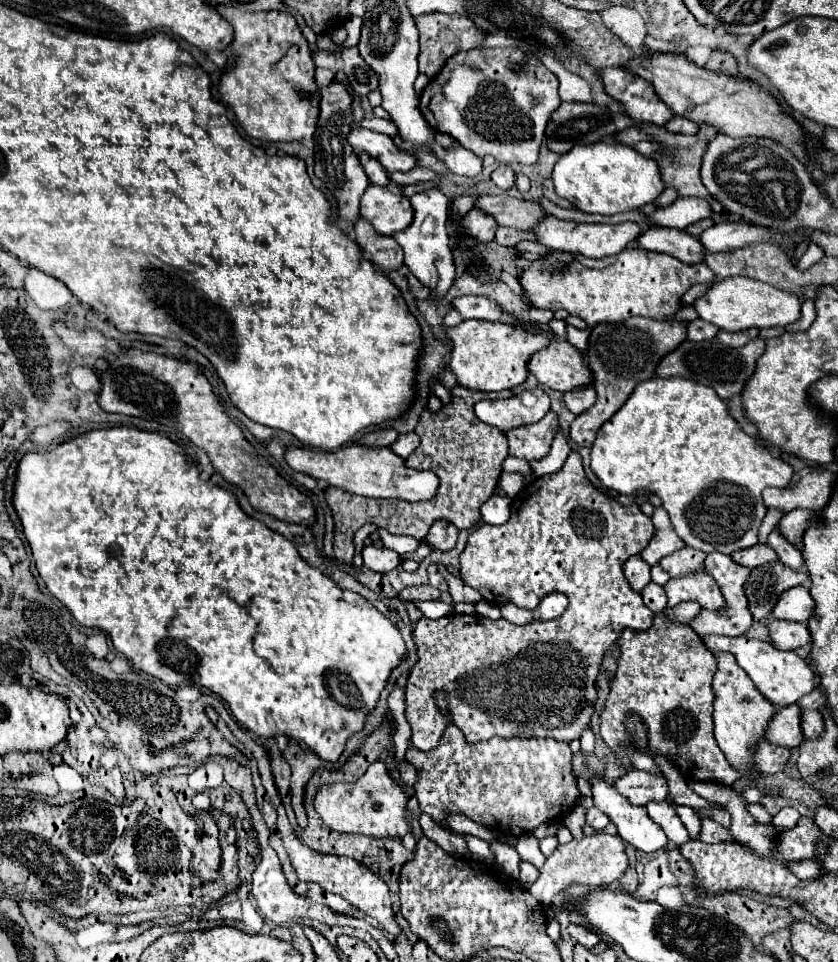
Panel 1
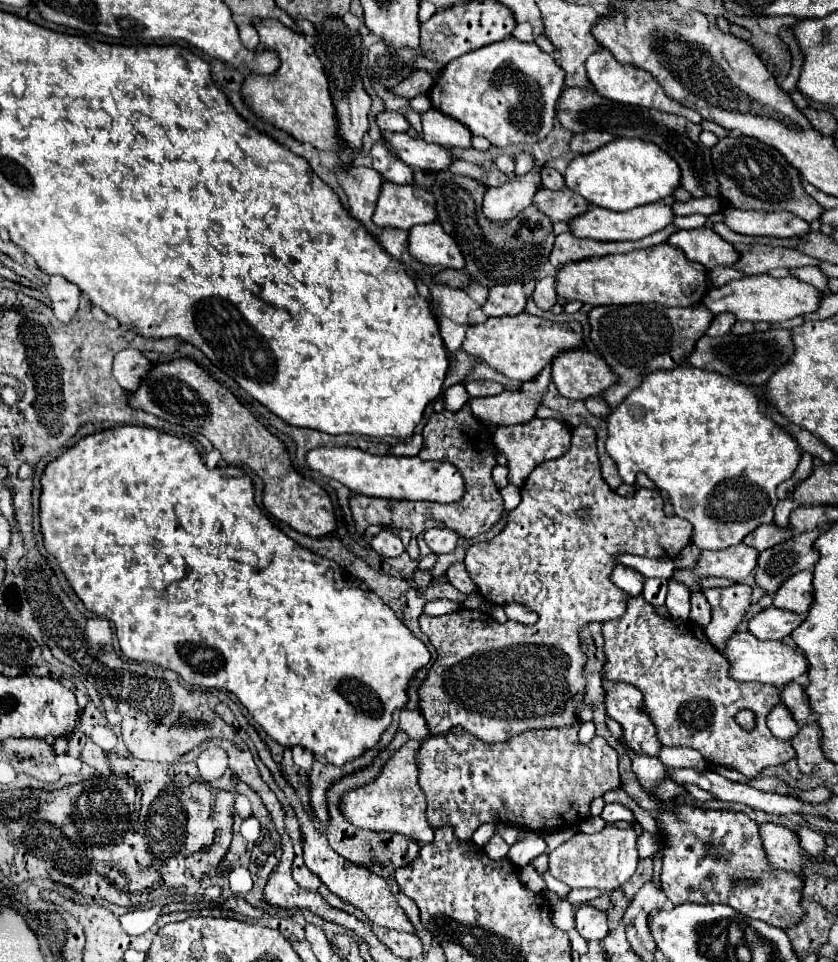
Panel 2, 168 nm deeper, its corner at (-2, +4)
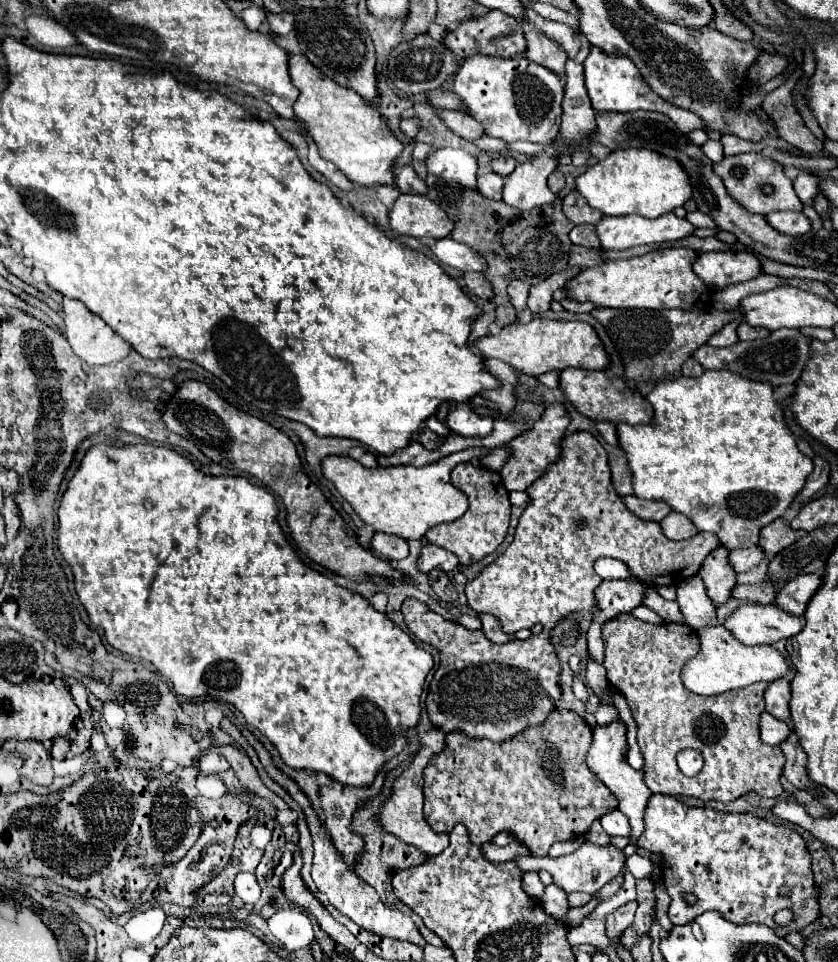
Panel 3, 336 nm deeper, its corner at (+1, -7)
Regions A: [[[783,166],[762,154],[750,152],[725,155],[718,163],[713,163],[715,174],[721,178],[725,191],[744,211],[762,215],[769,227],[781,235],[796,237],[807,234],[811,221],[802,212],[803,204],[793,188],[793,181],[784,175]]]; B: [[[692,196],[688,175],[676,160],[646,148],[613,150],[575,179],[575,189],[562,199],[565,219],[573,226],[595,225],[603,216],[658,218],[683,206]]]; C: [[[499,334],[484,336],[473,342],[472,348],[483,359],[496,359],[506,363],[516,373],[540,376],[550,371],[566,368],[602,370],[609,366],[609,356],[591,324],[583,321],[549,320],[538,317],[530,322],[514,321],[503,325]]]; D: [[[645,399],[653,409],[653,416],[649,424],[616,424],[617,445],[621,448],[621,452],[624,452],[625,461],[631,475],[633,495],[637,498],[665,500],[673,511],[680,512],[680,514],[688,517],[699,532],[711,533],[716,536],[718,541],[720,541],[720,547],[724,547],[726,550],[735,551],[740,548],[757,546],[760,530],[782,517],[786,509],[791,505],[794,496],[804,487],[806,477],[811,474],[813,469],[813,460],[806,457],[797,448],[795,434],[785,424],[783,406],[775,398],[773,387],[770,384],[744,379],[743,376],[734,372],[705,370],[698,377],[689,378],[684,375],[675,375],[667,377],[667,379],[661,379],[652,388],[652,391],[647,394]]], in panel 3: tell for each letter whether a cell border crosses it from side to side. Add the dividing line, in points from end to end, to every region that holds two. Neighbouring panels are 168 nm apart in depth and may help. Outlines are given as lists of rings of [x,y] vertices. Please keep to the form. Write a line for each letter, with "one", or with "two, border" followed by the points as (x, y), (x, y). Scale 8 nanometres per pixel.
A: two, border (801, 212), (791, 210), (771, 211), (765, 217)
B: two, border (575, 188), (590, 206), (603, 215)
C: one
D: one

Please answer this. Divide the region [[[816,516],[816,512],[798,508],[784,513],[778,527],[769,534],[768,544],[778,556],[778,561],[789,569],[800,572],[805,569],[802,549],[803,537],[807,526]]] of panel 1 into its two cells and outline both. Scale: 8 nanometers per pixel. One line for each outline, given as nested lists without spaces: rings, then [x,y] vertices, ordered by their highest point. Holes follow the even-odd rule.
[[[798,508],[789,513],[784,513],[781,521],[778,523],[778,533],[784,537],[788,543],[794,545],[798,550],[804,548],[803,537],[807,526],[810,525],[816,516],[816,512],[809,509]]]
[[[778,528],[773,529],[769,534],[768,544],[772,547],[778,556],[778,561],[789,569],[800,572],[805,569],[802,550],[798,550],[788,543],[787,540],[778,533]]]

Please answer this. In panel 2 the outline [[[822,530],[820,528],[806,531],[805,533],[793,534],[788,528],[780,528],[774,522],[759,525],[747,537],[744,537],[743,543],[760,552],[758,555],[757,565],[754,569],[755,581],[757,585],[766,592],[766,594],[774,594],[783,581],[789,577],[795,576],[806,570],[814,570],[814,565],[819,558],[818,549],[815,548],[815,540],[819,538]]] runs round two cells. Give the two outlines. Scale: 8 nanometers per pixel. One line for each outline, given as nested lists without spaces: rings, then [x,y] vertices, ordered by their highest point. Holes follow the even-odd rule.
[[[771,522],[759,525],[752,533],[744,537],[742,542],[751,548],[757,549],[759,552],[763,552],[765,549],[770,549],[774,545],[787,541],[787,539],[790,539],[793,535],[790,527],[780,528],[779,525]]]
[[[820,528],[798,533],[787,541],[760,552],[754,569],[757,585],[766,592],[774,594],[783,581],[806,570],[814,570],[819,558],[815,540],[819,538]]]

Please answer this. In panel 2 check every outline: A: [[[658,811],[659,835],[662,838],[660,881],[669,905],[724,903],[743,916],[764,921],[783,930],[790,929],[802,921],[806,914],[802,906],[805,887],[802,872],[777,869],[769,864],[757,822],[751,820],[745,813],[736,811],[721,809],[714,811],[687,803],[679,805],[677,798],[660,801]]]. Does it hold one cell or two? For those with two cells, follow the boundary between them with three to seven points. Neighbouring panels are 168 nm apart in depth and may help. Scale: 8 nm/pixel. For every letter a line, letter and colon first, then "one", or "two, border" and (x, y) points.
A: one

